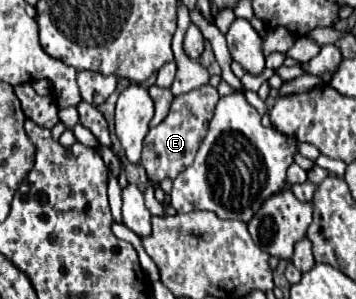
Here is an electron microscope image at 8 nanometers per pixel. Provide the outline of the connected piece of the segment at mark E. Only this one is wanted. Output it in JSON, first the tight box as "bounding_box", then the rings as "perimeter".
{"bounding_box":[141,84,219,186],"perimeter":[[[209,84],[199,86],[187,94],[177,96],[171,104],[171,112],[167,114],[167,118],[159,126],[149,130],[149,134],[143,140],[141,162],[147,170],[149,180],[155,186],[159,186],[159,182],[163,178],[173,180],[179,172],[183,172],[187,166],[191,166],[191,162],[199,150],[199,144],[203,140],[203,134],[207,134],[207,126],[215,112],[217,100],[219,100],[219,94],[213,86],[209,86]]]}

